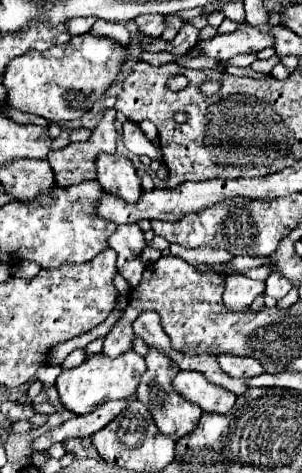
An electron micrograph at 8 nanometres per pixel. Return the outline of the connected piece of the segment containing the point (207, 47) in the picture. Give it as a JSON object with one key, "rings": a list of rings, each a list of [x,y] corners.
{"rings":[[[251,25],[237,29],[231,35],[217,35],[209,41],[199,41],[189,55],[203,53],[205,57],[213,57],[217,61],[229,61],[239,53],[259,53],[267,47],[275,47],[275,37],[271,33],[263,33]]]}

